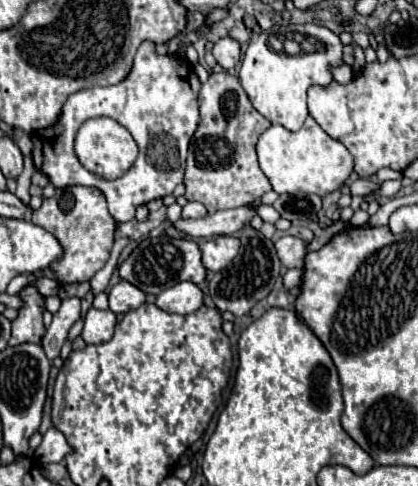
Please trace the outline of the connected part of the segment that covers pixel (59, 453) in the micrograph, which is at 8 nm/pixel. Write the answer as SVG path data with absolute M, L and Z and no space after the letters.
M48 429L42 437L42 443L40 447L36 449L34 457L40 461L40 463L60 463L66 453L68 453L68 443L66 439L62 437L62 433L58 433L58 429Z

